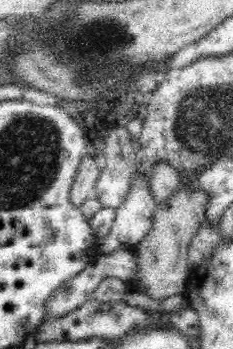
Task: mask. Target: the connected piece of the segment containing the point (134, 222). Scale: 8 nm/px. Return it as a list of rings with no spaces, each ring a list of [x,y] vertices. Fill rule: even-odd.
[[[145,178],[134,180],[126,202],[117,208],[111,232],[97,239],[96,252],[109,254],[115,251],[131,251],[153,225],[157,204],[151,196],[149,182]]]

